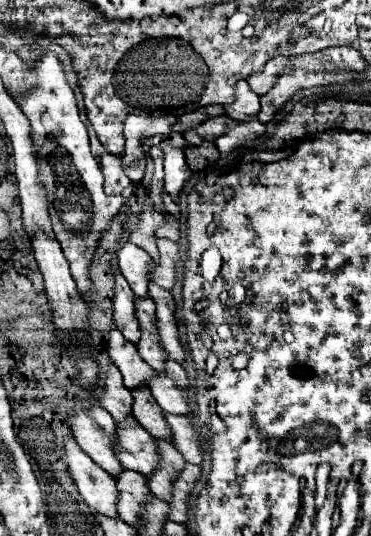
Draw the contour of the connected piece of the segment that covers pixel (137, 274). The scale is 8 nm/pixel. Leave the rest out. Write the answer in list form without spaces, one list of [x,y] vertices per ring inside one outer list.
[[[126,242],[120,246],[118,250],[118,264],[120,270],[124,274],[124,278],[128,280],[130,288],[134,290],[136,296],[146,296],[148,294],[148,268],[152,266],[152,258],[148,256],[148,252],[144,252],[142,248],[138,248],[132,242]]]

